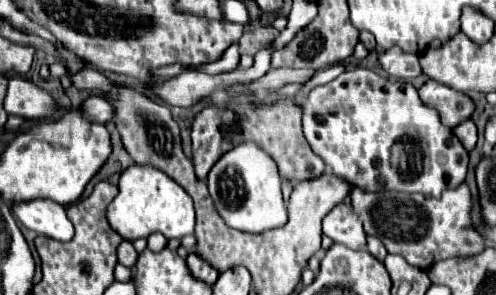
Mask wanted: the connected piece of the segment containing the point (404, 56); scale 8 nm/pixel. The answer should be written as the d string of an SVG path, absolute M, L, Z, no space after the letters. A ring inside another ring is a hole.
M391 47L385 53L377 55L383 71L395 79L411 79L421 75L421 67L417 61L417 55L405 53L399 47Z

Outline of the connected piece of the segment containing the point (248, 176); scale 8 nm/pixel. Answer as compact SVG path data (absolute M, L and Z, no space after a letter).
M253 141L241 143L227 151L209 171L207 185L211 197L215 199L217 211L221 213L225 223L229 223L229 227L249 233L261 233L287 223L287 203L281 195L281 177L277 163Z

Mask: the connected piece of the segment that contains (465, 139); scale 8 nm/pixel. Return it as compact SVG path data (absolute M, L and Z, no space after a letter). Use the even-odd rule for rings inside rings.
M469 119L467 123L461 123L457 129L453 129L455 131L455 135L461 139L461 143L463 143L463 147L467 149L467 151L471 151L473 147L475 147L475 143L477 143L477 127L475 127L475 123Z

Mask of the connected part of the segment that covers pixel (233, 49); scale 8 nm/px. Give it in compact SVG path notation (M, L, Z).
M233 43L217 63L207 63L205 67L195 67L195 71L205 71L205 73L215 75L215 73L233 71L237 65L239 65L239 43Z

